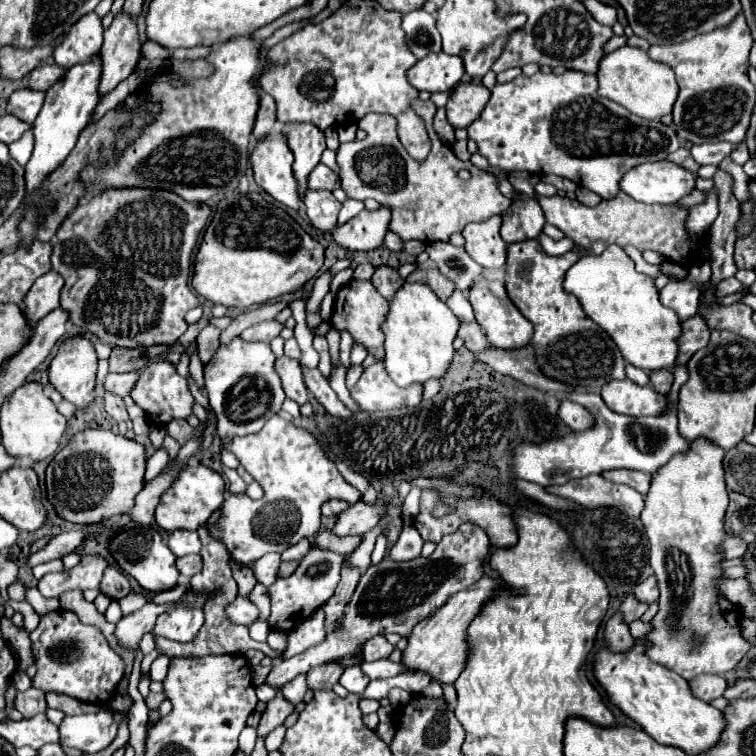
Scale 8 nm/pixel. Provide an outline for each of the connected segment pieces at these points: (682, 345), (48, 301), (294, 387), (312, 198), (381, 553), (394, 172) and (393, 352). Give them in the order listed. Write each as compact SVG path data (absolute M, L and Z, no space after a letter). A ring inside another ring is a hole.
M695 314L691 320L685 320L681 324L681 336L679 336L679 352L673 366L687 364L687 360L699 350L705 348L709 342L709 328L703 320L703 314Z
M55 270L37 278L23 300L23 312L27 312L31 322L41 320L45 314L59 306L59 294L63 288L63 278Z
M283 356L283 358L277 360L275 368L277 368L277 374L281 376L285 396L295 400L299 406L307 404L309 402L309 392L307 392L307 386L303 382L303 372L301 372L299 362Z
M307 190L303 202L307 206L307 216L315 228L329 232L337 226L337 214L341 210L341 202L337 202L331 192Z
M380 534L376 539L375 546L371 554L372 565L379 564L386 556L388 547L385 536L386 536L385 534Z
M415 98L411 102L415 114L423 114L423 122L427 134L431 136L431 152L423 162L413 160L407 150L403 150L397 138L397 120L387 114L367 114L357 126L367 132L365 142L357 148L337 150L337 166L341 188L353 200L373 198L381 206L391 208L391 224L389 230L407 240L421 240L423 244L431 242L447 242L451 234L463 232L469 222L481 222L495 214L505 212L511 206L511 200L499 192L495 176L475 168L471 162L459 160L453 150L443 144L431 128L435 106L433 102L423 102ZM459 170L471 170L471 180L461 180L457 176Z
M405 284L389 302L385 332L385 368L397 386L425 384L431 378L443 380L451 370L455 348L453 340L459 322L455 314L425 284Z

